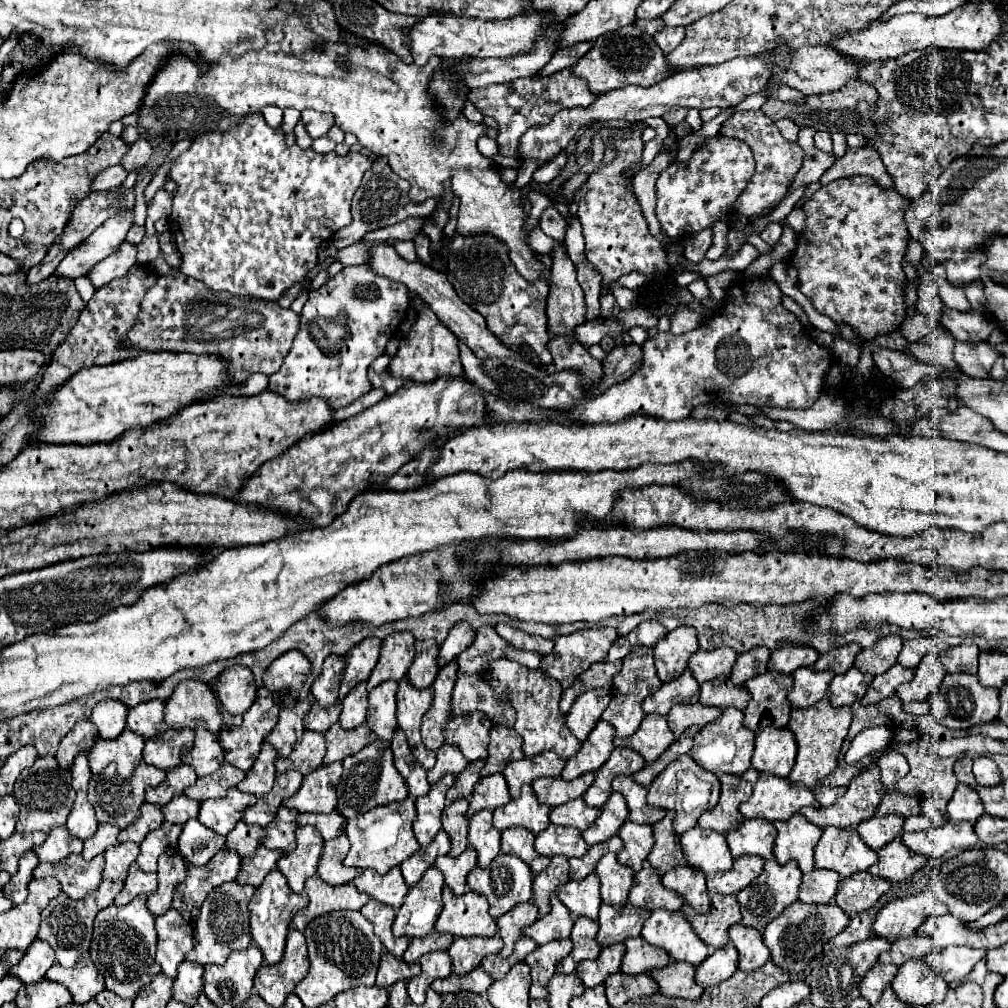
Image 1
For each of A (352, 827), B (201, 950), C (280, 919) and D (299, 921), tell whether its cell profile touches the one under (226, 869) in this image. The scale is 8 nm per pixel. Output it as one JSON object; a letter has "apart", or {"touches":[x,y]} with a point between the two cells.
{"A":"apart","B":{"touches":[208,895]},"C":"apart","D":"apart"}

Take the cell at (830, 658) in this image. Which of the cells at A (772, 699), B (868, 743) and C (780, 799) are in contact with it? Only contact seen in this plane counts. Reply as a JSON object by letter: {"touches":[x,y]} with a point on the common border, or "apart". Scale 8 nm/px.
{"A":"apart","B":"apart","C":"apart"}

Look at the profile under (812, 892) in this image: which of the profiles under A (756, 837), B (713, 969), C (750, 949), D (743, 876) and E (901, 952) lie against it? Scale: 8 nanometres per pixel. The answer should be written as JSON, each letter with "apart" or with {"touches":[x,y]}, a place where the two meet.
{"A":"apart","B":"apart","C":"apart","D":"apart","E":"apart"}

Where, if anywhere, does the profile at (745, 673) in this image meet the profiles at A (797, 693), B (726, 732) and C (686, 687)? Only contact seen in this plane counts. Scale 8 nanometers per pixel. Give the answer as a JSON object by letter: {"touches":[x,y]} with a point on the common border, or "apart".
{"A":"apart","B":"apart","C":"apart"}

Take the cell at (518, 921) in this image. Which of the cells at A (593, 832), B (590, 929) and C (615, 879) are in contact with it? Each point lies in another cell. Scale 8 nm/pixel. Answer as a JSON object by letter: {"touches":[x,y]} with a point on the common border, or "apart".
{"A":"apart","B":"apart","C":"apart"}

